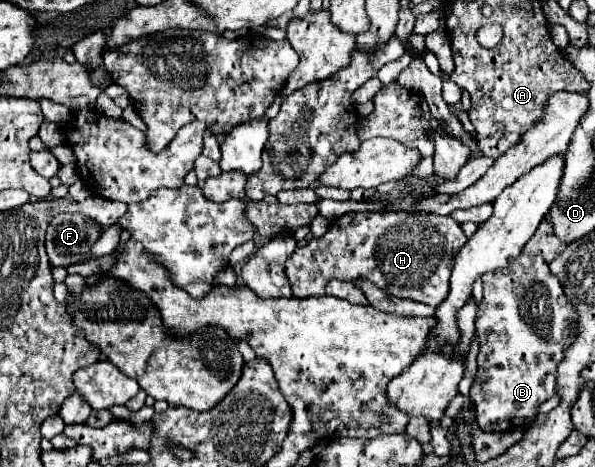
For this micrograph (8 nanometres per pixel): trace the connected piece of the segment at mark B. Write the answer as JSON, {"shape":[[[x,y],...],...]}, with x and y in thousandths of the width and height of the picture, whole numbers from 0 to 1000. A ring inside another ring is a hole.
{"shape":[[[874,546],[857,555],[857,572],[810,593],[813,640],[803,662],[800,704],[807,726],[803,799],[790,829],[790,854],[800,906],[817,927],[847,927],[871,910],[891,910],[904,893],[904,872],[934,842],[934,786],[945,773],[951,739],[965,730],[965,653],[951,649],[941,602],[921,576],[921,563],[901,546]]]}

